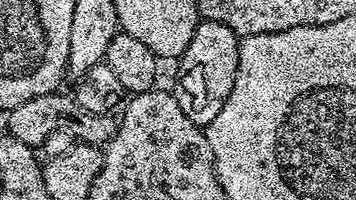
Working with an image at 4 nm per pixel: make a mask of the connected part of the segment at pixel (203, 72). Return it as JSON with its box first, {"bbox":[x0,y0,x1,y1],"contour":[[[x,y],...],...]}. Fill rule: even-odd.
{"bbox":[174,20,241,126],"contour":[[[201,20],[196,25],[190,46],[186,46],[175,65],[177,80],[174,95],[178,106],[182,106],[182,114],[186,114],[190,122],[207,126],[214,122],[214,118],[218,118],[218,110],[226,106],[226,98],[230,98],[230,90],[234,90],[234,78],[240,61],[240,42],[241,37],[222,22]]]}

